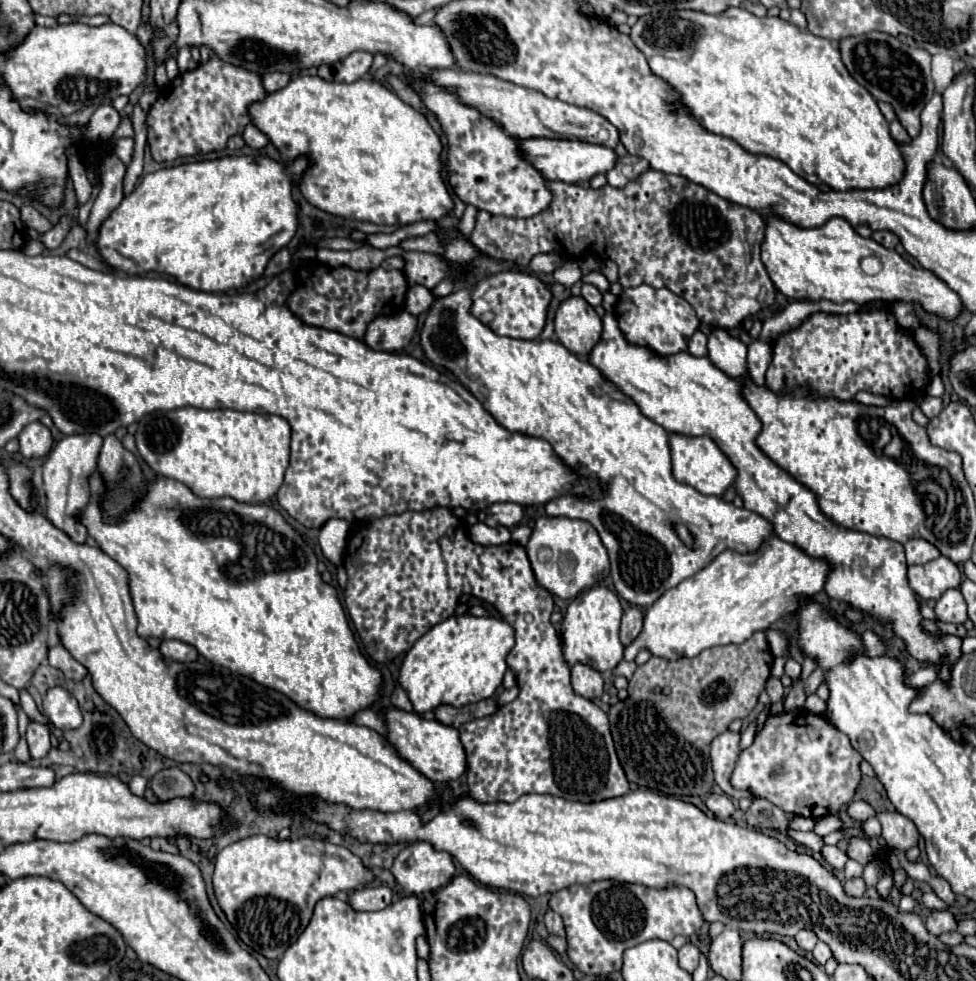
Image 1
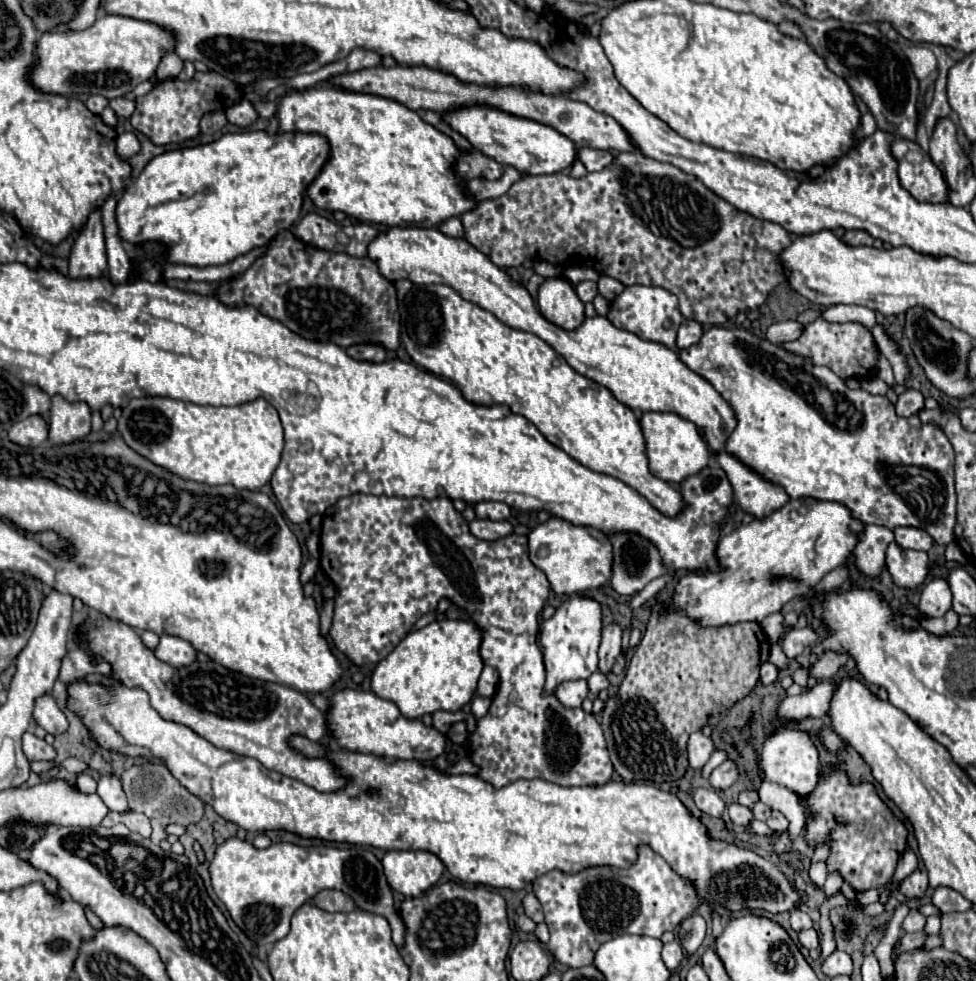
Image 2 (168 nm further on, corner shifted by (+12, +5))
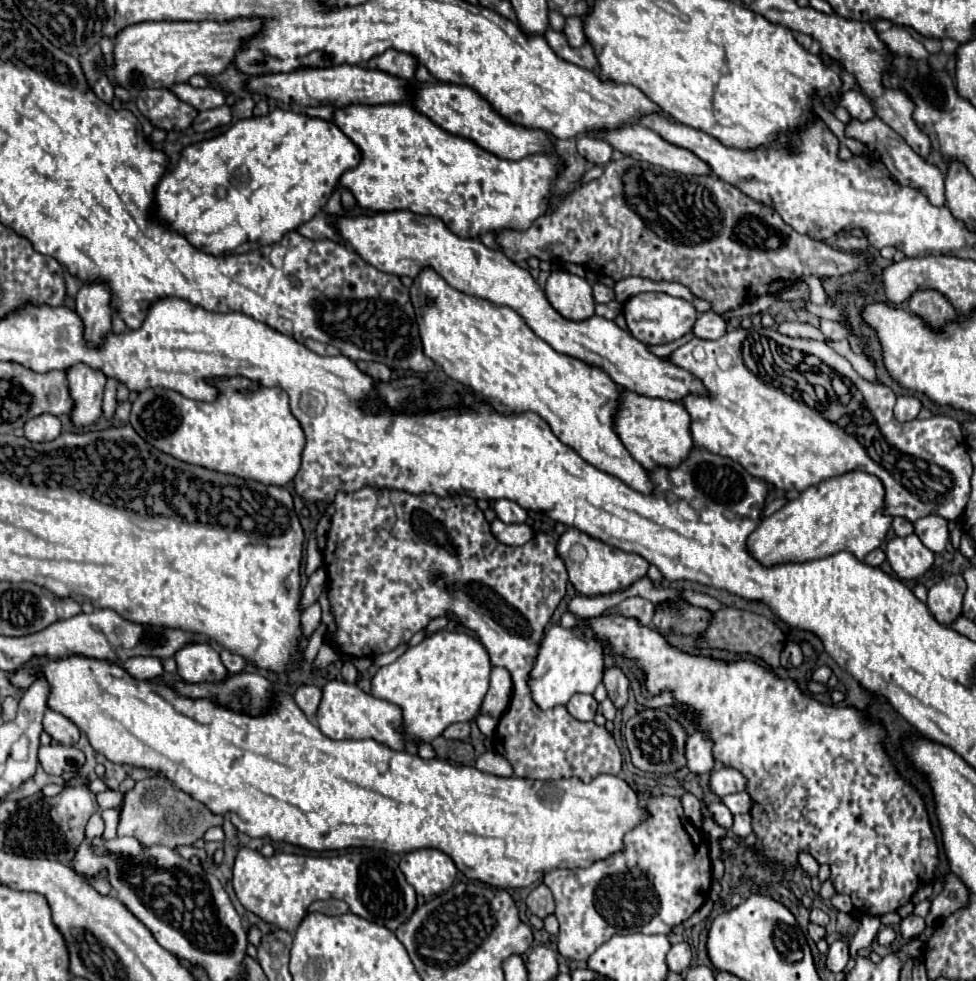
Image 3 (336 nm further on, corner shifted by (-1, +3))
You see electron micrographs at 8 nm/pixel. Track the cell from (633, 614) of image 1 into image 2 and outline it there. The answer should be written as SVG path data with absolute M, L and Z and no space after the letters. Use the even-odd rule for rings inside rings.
M608 623L602 631L602 645L600 645L600 663L598 669L602 673L608 673L616 661L616 657L622 651L622 627L618 623Z

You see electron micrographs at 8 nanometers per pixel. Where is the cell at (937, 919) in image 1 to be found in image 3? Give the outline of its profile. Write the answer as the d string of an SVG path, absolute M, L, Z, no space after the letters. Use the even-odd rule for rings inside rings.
M909 915L899 925L899 933L901 933L903 939L913 939L913 937L921 935L923 929L925 929L925 921L919 915Z

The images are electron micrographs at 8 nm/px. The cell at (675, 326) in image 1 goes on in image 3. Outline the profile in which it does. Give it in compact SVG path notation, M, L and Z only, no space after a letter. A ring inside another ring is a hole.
M639 293L625 301L623 315L631 335L645 345L665 345L677 341L693 329L697 319L697 311L689 301L681 297L671 297L667 293Z

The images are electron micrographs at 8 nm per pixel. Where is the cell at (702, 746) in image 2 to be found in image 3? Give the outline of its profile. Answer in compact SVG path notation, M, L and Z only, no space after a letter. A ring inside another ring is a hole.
M695 731L687 737L685 759L687 759L687 767L691 773L697 773L697 775L711 773L715 759L711 755L711 743L703 737L701 731Z

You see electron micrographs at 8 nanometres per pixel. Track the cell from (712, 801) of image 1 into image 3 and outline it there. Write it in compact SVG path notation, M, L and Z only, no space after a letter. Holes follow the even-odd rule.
M721 801L711 803L707 809L709 809L709 813L711 813L711 817L713 817L713 821L715 821L717 825L721 825L723 829L731 829L731 825L733 825L733 815L731 815L731 811L729 811Z

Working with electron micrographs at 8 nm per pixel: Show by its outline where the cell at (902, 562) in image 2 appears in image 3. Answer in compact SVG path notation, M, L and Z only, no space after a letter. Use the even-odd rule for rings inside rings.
M915 533L889 539L887 559L899 579L919 579L933 565L933 553Z

